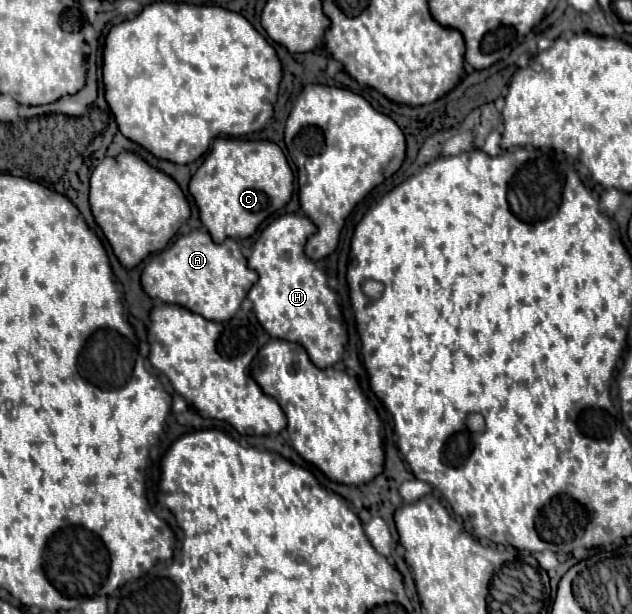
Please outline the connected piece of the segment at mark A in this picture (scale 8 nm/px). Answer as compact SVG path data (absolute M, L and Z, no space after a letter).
M195 229L175 239L171 247L153 255L141 273L141 285L151 299L183 305L193 313L211 317L211 321L227 321L227 317L233 317L255 281L257 273L247 267L247 259L237 241L225 239L217 245L207 229Z

